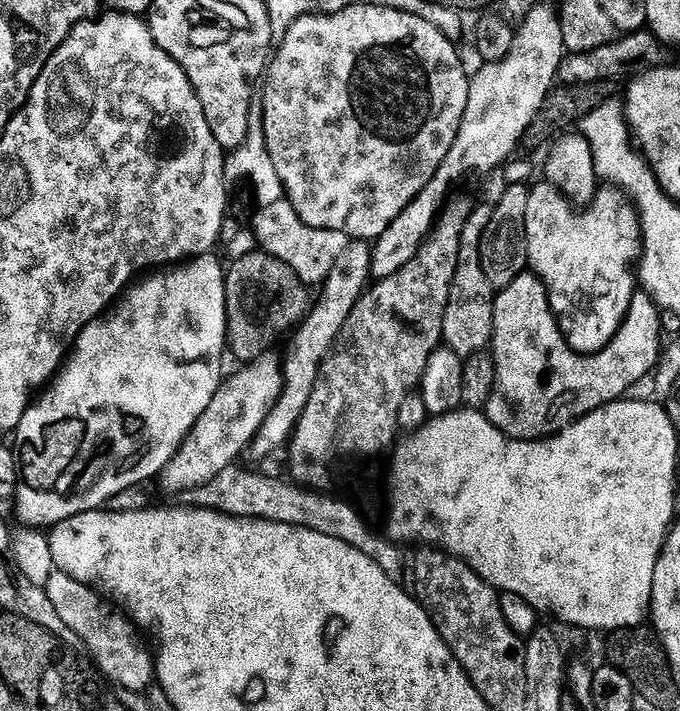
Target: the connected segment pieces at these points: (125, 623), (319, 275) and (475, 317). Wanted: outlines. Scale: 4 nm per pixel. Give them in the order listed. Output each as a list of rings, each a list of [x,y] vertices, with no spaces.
[[[59,570],[53,571],[46,585],[46,591],[50,598],[50,606],[54,606],[58,618],[62,618],[64,625],[76,635],[81,645],[84,643],[88,647],[93,662],[100,667],[99,675],[109,685],[117,684],[124,692],[141,694],[147,693],[148,687],[153,687],[153,655],[140,645],[140,640],[136,637],[137,629],[125,615],[106,603],[98,592]]]
[[[287,198],[263,205],[259,211],[260,213],[250,223],[250,229],[256,236],[257,245],[274,258],[286,262],[286,266],[294,270],[301,284],[305,286],[323,285],[334,268],[334,262],[342,254],[342,250],[348,248],[350,237],[338,230],[318,230],[314,226],[306,226],[306,222],[298,218]]]
[[[489,201],[477,203],[471,216],[462,230],[462,246],[458,254],[458,270],[454,274],[454,282],[450,286],[450,298],[446,302],[444,311],[443,343],[454,354],[461,358],[468,358],[475,352],[489,347],[492,342],[492,306],[494,303],[494,289],[486,282],[486,274],[482,274],[480,262],[480,239],[490,226],[495,205]]]

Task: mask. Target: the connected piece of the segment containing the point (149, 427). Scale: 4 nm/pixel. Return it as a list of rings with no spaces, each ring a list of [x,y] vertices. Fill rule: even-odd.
[[[216,254],[194,256],[175,266],[153,271],[145,275],[145,280],[137,279],[109,307],[104,315],[92,320],[76,335],[70,351],[54,379],[29,403],[22,422],[16,427],[14,439],[15,463],[18,475],[15,482],[14,499],[16,498],[16,516],[29,529],[48,530],[61,524],[66,518],[74,518],[83,512],[94,512],[105,507],[107,500],[115,498],[119,492],[132,488],[142,480],[157,477],[168,464],[170,458],[180,448],[180,443],[188,436],[188,432],[196,424],[197,419],[206,410],[214,394],[222,383],[220,376],[220,359],[226,356],[226,335],[228,319],[226,318],[226,292],[224,290],[224,274],[226,268]]]

